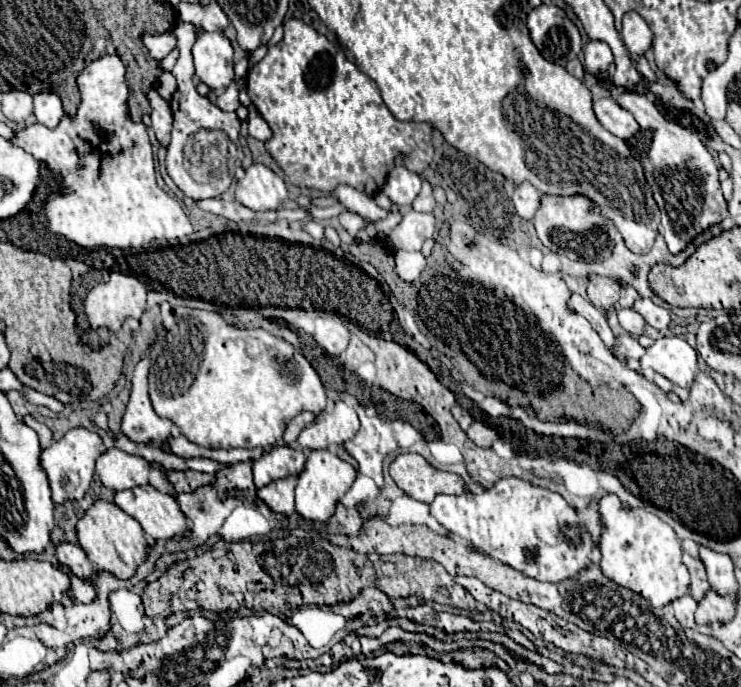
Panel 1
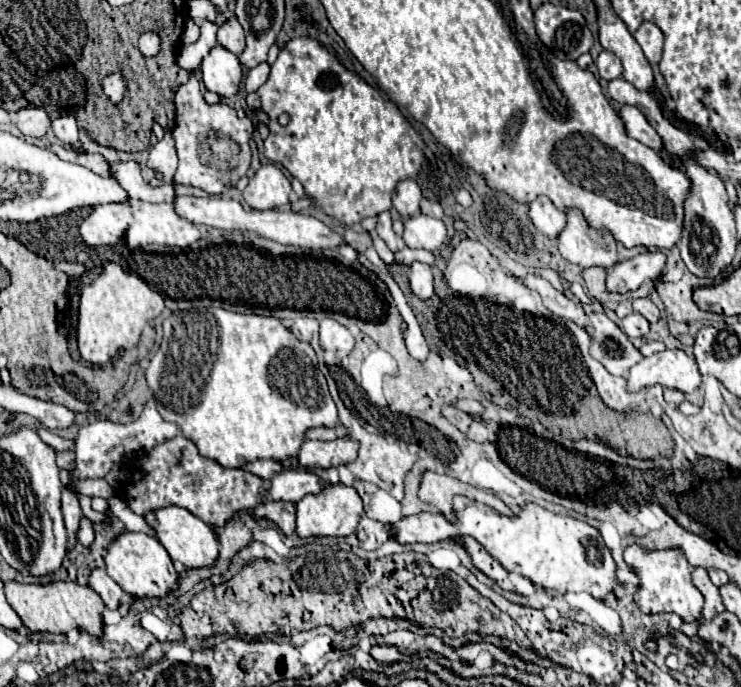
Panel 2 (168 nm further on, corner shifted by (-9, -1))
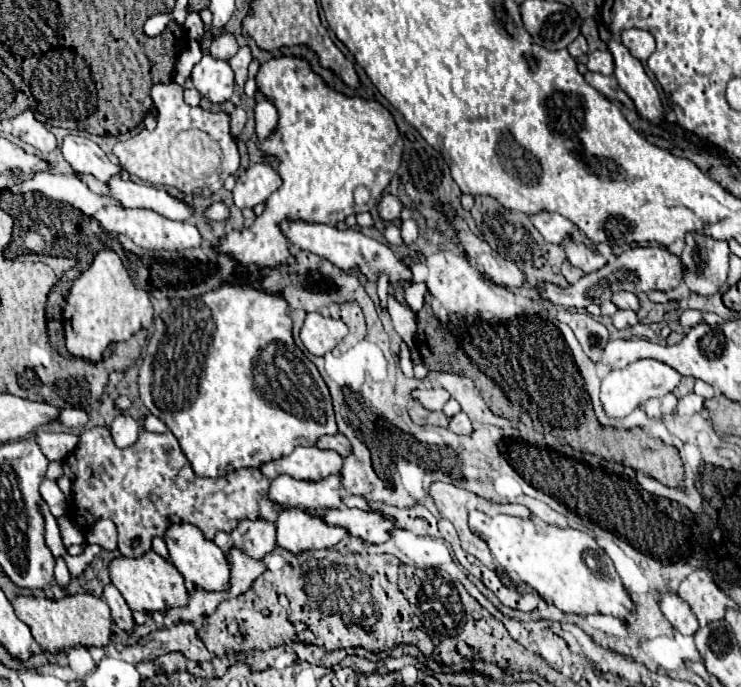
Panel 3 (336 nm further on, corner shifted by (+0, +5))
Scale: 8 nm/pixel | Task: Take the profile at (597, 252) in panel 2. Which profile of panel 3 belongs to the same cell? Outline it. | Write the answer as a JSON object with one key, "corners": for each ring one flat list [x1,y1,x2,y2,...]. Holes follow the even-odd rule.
{"corners":[[565,241,563,245,565,253,567,253,567,259,571,265,583,269,585,273,593,273,593,271,599,271,607,259,603,255,597,255,597,253,589,253,589,249,585,249,585,245,577,245,573,241]]}

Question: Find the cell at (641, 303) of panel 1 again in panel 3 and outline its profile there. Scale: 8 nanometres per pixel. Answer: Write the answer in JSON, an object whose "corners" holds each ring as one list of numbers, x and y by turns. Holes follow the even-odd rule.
{"corners":[[617,291,617,293,613,293,611,301,617,305,617,309,631,309,631,311,637,311,639,309,639,299,637,299,635,293]]}

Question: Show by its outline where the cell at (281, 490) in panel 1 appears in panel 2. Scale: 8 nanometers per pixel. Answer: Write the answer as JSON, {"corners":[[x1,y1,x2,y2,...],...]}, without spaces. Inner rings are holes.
{"corners":[[264,501,254,509,258,519,274,521,288,537,294,535,296,529,296,503,292,501]]}

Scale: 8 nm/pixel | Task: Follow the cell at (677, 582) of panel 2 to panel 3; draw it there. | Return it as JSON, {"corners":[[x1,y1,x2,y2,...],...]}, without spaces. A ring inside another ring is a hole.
{"corners":[[663,593,661,595,661,611,667,617,667,621,675,629,679,629,681,635,695,635,695,631,699,629,697,617,693,617,689,605,685,605,685,601,681,601,673,593]]}

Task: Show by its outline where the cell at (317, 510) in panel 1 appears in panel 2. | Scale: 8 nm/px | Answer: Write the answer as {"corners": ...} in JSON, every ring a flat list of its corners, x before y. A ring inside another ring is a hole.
{"corners":[[326,483,320,493,306,495,296,503,296,533,300,537,350,535,350,533,354,533,360,515,362,515,362,499,360,499,358,491,352,485]]}

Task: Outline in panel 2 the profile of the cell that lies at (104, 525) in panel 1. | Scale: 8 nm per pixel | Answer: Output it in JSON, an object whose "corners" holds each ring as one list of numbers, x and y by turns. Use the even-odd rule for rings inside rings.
{"corners":[[122,531,106,547,104,555,108,575,128,593,136,597,162,597,178,587,178,573,170,561,168,551,156,537,136,531]]}

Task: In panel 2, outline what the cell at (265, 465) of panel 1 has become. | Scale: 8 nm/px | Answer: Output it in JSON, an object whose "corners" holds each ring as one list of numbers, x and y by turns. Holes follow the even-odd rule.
{"corners":[[286,469,272,477,272,499,274,501,300,501,308,493,318,493,324,483,314,473,302,469]]}

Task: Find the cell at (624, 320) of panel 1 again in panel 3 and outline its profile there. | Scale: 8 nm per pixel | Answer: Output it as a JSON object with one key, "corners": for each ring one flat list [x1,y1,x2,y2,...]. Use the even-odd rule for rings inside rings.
{"corners":[[619,309,617,313,615,313,615,317,613,317,613,325,617,327,617,329,627,329,627,327,633,327,633,325,637,325,637,313,635,311,629,311,629,309]]}

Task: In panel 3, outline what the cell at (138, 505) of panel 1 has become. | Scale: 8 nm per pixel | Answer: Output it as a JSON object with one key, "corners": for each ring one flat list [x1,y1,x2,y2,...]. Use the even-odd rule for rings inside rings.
{"corners":[[171,525,165,533,165,543,171,555,171,563,179,569,185,581,205,591,227,591,231,587,229,561,225,553,213,541,205,541,205,537,201,537,201,531,195,525]]}

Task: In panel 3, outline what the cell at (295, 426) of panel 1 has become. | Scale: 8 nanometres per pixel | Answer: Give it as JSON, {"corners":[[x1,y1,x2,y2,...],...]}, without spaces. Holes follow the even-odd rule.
{"corners":[[337,433,337,437,321,437,321,441,317,443,319,449,331,449,331,451,337,451,341,457,347,457,351,453,351,445,347,441,345,435]]}

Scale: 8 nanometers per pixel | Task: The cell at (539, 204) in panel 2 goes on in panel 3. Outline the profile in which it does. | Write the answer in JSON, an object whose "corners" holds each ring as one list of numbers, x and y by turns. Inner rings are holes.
{"corners":[[537,213,531,217,531,221,537,227,537,231,545,237,545,241,549,241,549,243,563,245,565,239,571,239,575,243,583,243,593,253,597,253,597,247,593,245,593,241,589,241,567,217,563,217,559,213]]}

